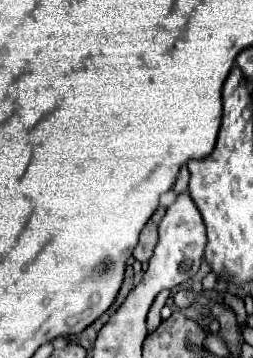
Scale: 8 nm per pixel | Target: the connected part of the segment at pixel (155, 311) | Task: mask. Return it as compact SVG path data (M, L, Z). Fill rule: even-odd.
M161 291L161 293L155 297L155 301L153 301L151 309L149 309L149 315L147 315L147 333L149 333L149 335L151 335L151 333L159 327L159 323L161 323L161 315L159 315L159 311L161 311L161 307L165 305L167 297L169 297L169 291Z

